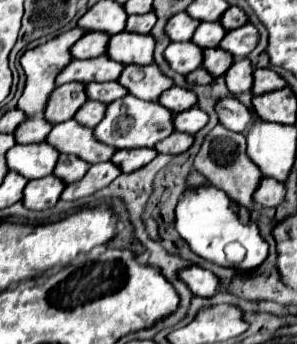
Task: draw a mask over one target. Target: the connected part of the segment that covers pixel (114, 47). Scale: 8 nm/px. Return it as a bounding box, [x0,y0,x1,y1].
[108,31,154,65]

